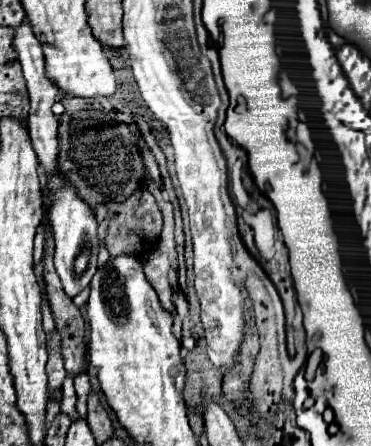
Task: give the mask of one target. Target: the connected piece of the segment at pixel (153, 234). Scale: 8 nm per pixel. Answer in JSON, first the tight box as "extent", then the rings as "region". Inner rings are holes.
{"extent":[106,186,162,256],"region":[[[140,186],[126,202],[122,204],[108,204],[108,212],[114,212],[116,216],[110,220],[108,234],[106,234],[106,246],[110,256],[118,256],[124,252],[140,254],[140,240],[158,240],[162,230],[162,214],[154,200],[154,196],[148,192],[146,186]]]}

